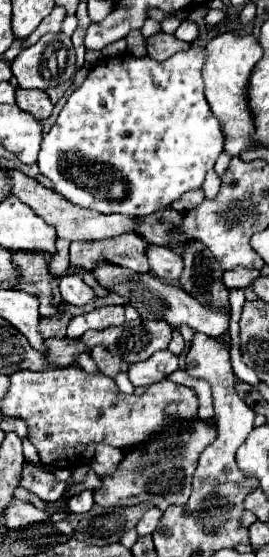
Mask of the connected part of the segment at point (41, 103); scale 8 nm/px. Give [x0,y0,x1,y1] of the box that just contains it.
[16,88,54,120]

